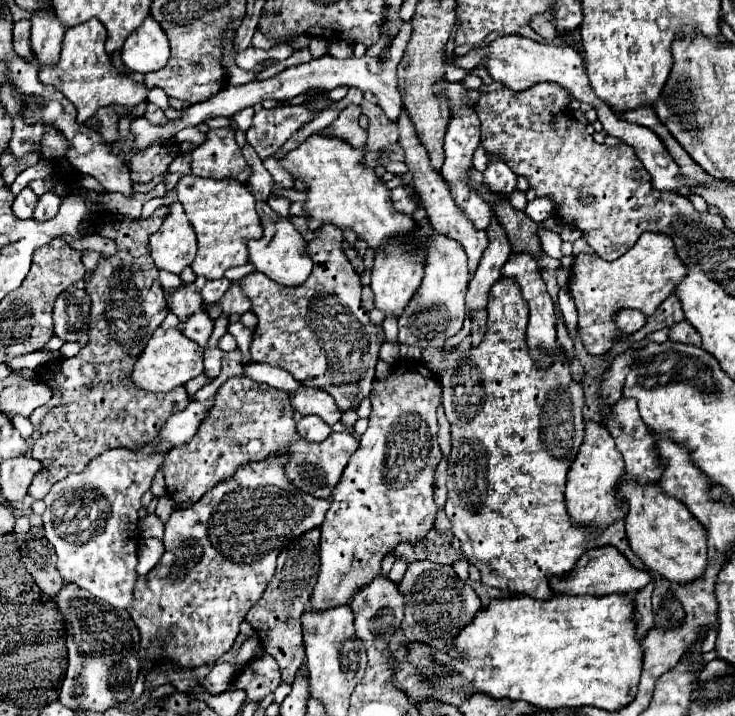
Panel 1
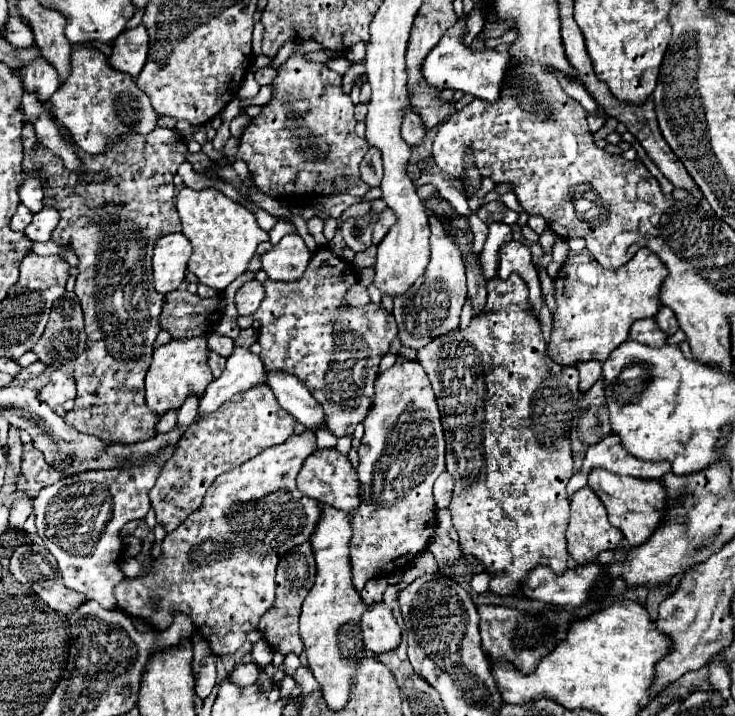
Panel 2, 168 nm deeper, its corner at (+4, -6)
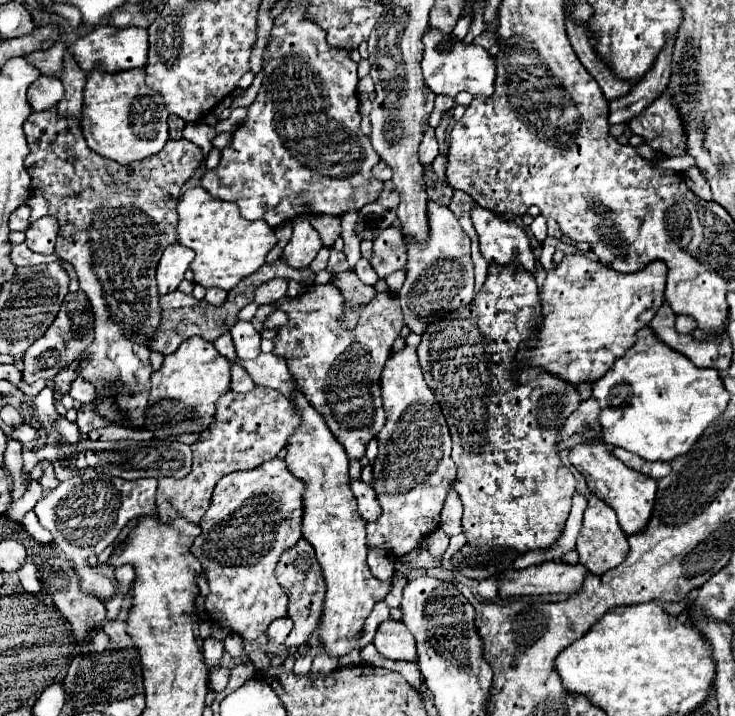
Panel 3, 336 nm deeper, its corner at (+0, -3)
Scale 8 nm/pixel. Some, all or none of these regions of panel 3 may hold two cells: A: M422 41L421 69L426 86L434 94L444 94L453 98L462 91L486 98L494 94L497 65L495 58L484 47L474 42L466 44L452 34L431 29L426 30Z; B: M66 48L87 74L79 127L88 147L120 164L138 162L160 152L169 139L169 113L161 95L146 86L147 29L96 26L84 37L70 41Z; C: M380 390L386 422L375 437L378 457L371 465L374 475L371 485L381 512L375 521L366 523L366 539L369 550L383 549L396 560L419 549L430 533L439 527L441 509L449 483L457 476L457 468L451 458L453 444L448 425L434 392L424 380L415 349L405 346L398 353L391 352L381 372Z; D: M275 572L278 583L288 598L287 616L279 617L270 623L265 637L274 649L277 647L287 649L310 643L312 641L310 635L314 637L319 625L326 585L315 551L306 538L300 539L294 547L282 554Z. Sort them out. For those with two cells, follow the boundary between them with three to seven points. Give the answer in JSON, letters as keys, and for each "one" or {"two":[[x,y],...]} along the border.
{"A":"one","B":{"two":[[144,68],[137,67],[109,72],[96,65],[86,73]]},"C":"one","D":{"two":[[287,615],[292,623],[292,628],[285,637],[282,643],[283,646]]}}

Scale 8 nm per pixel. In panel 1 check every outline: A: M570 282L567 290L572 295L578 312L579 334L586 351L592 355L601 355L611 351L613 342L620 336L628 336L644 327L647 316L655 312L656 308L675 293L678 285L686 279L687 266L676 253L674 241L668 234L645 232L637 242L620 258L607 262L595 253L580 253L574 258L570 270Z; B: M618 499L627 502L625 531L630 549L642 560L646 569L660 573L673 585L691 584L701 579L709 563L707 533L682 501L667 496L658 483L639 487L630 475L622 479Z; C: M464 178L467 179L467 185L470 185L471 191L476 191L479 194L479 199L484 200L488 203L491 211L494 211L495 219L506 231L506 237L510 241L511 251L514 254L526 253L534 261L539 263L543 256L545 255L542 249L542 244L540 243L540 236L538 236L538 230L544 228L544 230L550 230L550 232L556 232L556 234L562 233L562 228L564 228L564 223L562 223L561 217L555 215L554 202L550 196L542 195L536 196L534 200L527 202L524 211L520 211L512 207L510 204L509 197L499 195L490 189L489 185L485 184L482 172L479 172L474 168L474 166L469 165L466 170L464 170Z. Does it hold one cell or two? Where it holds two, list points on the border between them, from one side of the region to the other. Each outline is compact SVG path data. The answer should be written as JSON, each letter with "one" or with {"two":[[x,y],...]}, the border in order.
{"A":{"two":[[646,317],[637,309],[624,307],[618,310],[612,318],[622,335]]},"B":"one","C":{"two":[[523,211],[534,220],[541,220],[546,216],[554,214]]}}

